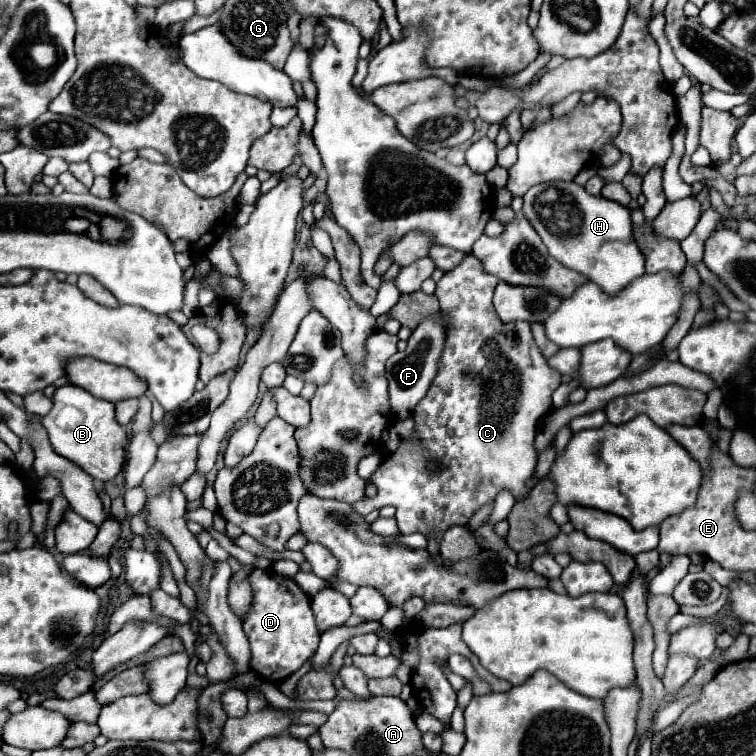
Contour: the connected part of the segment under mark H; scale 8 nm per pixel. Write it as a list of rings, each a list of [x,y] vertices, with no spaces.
[[[554,180],[532,186],[524,194],[522,212],[558,262],[588,276],[604,292],[616,294],[644,274],[644,256],[632,238],[632,220],[626,206],[592,196],[576,182]]]

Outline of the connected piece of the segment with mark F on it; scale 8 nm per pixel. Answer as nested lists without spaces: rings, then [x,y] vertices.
[[[440,314],[428,316],[410,336],[408,340],[408,348],[404,352],[396,352],[392,358],[388,358],[386,362],[386,378],[388,378],[388,400],[390,400],[390,408],[392,414],[398,420],[404,420],[412,414],[414,406],[426,396],[434,376],[436,376],[436,368],[438,368],[438,356],[444,348],[444,336],[446,330],[444,326],[440,326]]]

